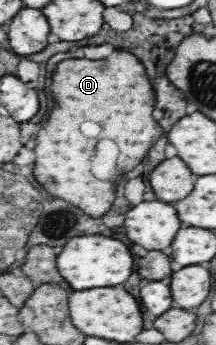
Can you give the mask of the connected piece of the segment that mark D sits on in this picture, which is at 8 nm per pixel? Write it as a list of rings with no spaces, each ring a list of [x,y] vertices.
[[[118,50],[104,60],[72,58],[56,66],[52,74],[52,94],[58,106],[54,106],[48,122],[38,132],[36,148],[32,150],[36,152],[36,162],[31,172],[36,184],[44,186],[47,196],[62,198],[92,218],[110,210],[118,176],[106,176],[102,180],[104,154],[98,152],[102,142],[112,142],[118,148],[114,166],[116,174],[124,174],[138,166],[150,146],[162,136],[158,122],[152,118],[154,106],[140,106],[154,104],[154,94],[144,74],[144,66],[136,56]]]

